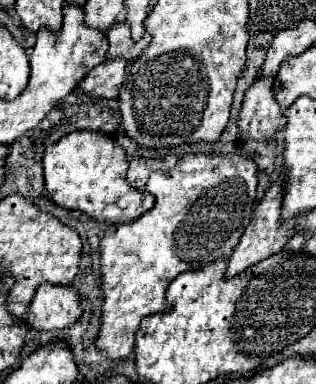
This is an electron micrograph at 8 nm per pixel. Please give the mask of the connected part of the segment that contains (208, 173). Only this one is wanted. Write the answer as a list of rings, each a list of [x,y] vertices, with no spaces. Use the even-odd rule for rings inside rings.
[[[188,153],[170,171],[152,173],[144,189],[156,197],[152,211],[144,213],[136,221],[110,225],[100,241],[100,263],[102,263],[102,291],[106,295],[102,303],[102,329],[96,345],[108,357],[124,359],[134,349],[134,337],[140,321],[146,315],[154,315],[168,309],[166,289],[168,283],[184,271],[200,269],[218,257],[228,257],[238,245],[246,225],[252,217],[256,199],[258,167],[250,157],[240,155],[208,155]]]

